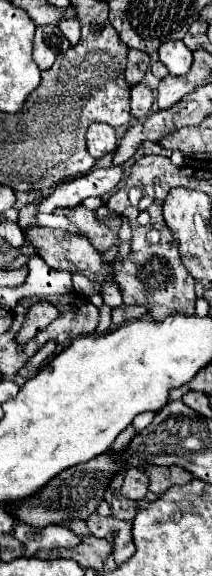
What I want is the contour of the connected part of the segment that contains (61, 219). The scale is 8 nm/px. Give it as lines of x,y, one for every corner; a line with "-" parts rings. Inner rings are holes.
50,213
50,216
56,216
56,218
50,220
50,224
48,224
49,227
62,228
62,230
68,230
70,234
84,235
82,234
82,231
78,227
74,226
65,216
53,213

